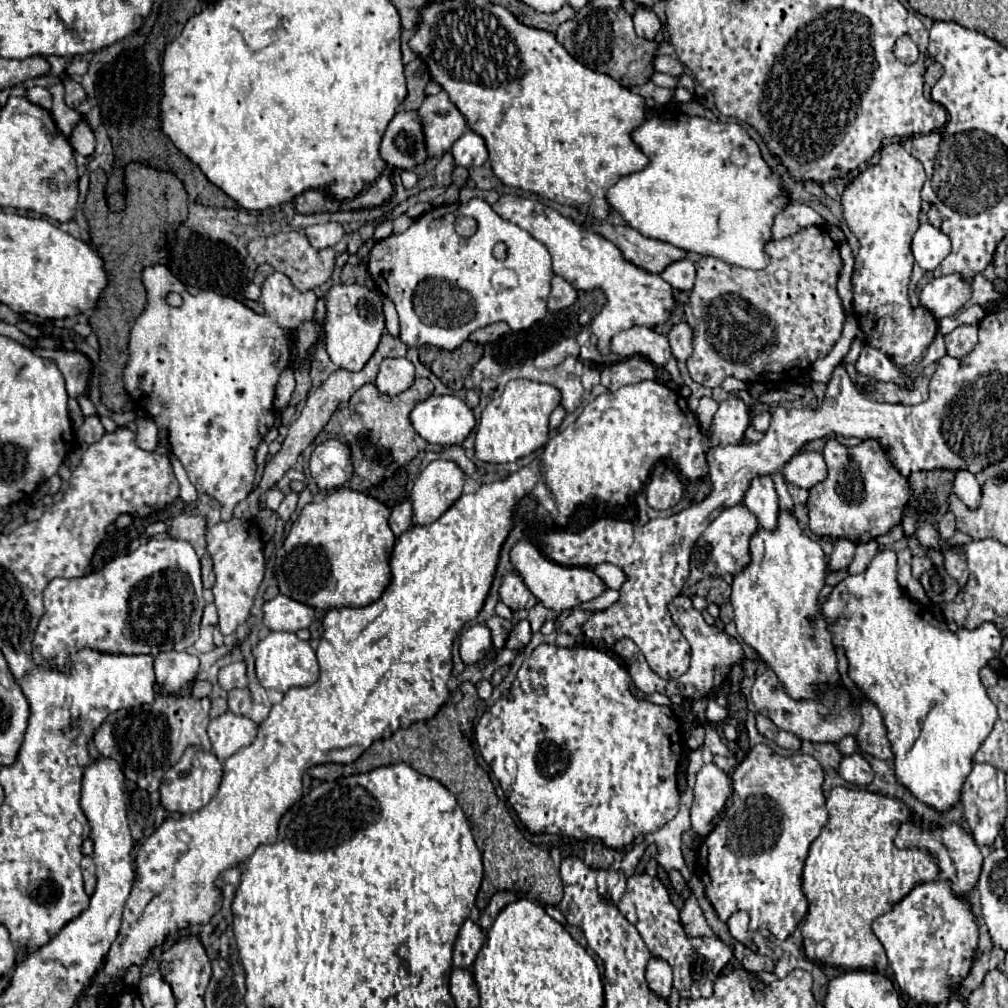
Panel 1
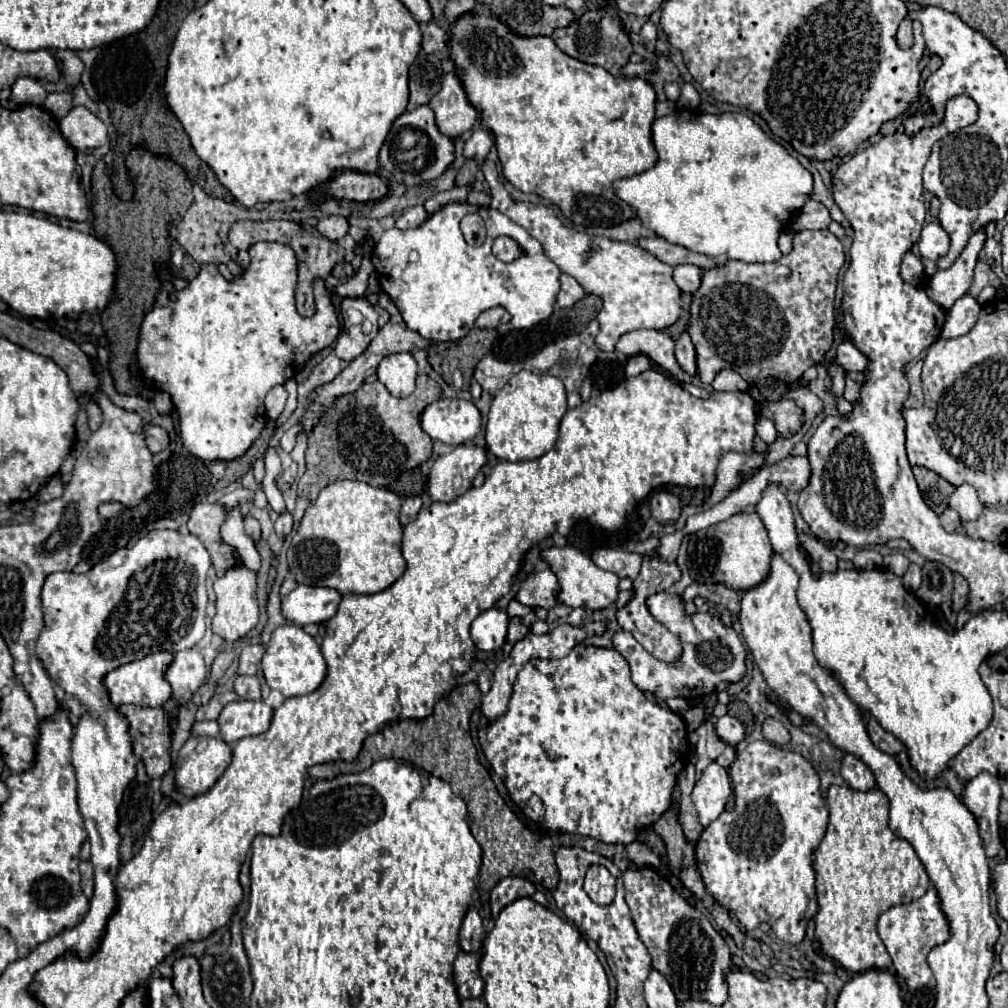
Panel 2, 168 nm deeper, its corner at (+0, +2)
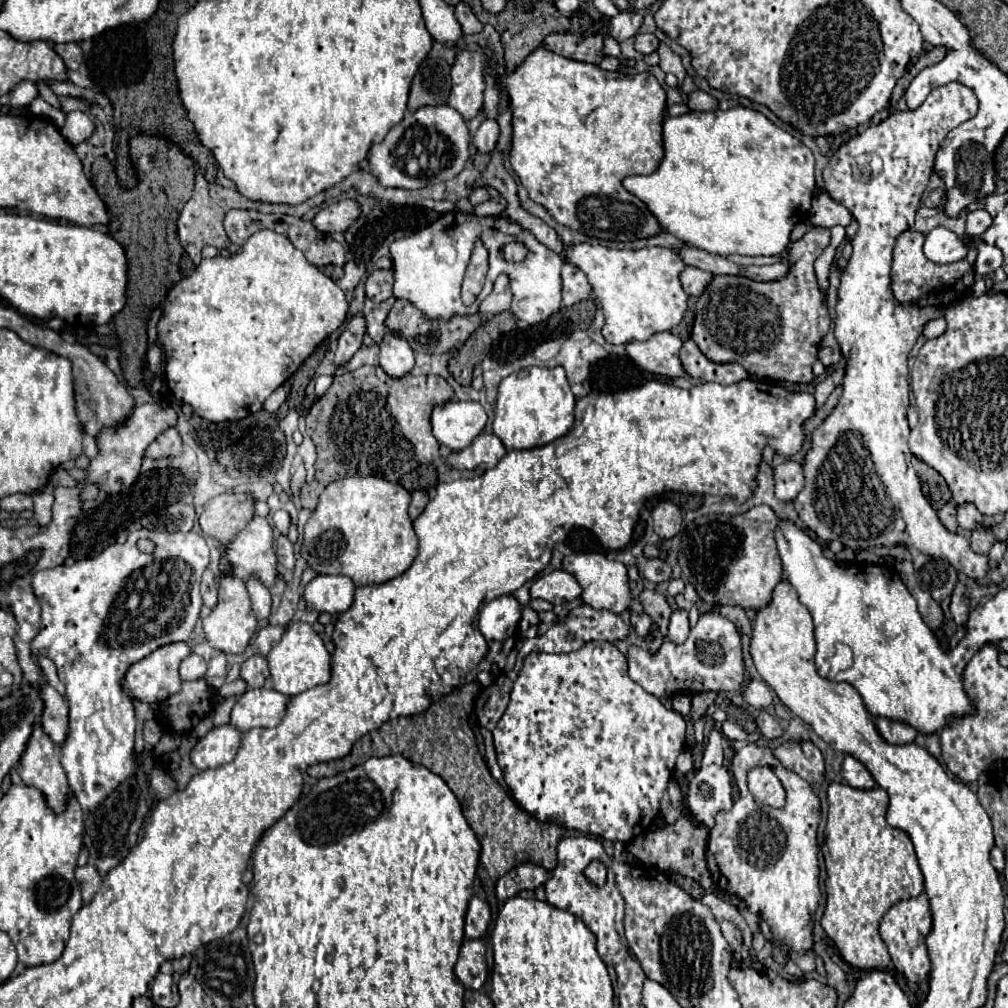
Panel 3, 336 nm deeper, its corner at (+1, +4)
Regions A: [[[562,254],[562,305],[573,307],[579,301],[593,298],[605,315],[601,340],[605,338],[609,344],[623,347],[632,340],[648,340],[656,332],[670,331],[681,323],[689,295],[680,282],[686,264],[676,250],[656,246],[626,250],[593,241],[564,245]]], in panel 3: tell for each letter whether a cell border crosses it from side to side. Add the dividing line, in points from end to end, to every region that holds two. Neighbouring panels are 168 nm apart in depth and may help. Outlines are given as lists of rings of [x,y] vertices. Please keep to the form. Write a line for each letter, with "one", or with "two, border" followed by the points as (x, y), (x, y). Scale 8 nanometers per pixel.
A: two, border (564, 263), (570, 263), (585, 274), (591, 288), (592, 297)

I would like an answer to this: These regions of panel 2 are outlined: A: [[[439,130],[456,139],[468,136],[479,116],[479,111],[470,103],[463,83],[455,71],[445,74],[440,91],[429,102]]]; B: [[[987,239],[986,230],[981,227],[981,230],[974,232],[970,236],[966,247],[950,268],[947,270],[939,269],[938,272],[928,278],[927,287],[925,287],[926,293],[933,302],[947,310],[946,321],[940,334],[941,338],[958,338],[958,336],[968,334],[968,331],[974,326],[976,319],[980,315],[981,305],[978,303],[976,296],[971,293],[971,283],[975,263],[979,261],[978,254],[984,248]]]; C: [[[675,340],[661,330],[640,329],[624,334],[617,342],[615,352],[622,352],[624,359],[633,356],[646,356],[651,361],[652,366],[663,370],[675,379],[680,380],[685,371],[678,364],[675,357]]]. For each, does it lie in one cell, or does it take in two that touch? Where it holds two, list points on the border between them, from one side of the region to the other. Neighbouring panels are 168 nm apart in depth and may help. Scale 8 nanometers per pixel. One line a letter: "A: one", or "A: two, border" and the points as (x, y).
A: one
B: two, border (970, 291), (968, 290), (958, 297), (947, 311)
C: one

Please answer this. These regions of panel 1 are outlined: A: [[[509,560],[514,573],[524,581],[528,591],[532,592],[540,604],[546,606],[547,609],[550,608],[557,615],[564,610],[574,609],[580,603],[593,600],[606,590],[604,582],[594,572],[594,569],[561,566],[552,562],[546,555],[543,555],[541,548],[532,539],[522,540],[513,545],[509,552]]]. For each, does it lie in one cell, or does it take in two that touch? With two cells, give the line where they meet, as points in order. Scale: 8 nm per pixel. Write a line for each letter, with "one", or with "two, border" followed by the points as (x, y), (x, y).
A: one

